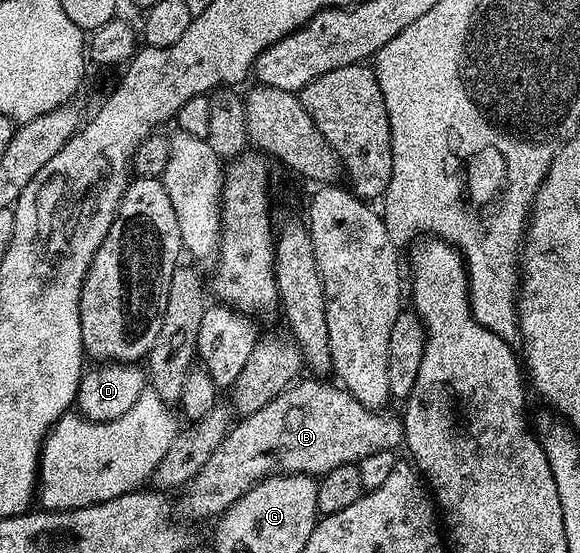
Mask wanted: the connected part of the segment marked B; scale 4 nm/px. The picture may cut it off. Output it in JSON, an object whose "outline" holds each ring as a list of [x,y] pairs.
{"outline":[[[308,376],[292,383],[277,398],[270,400],[266,408],[258,408],[258,412],[243,415],[231,427],[225,439],[211,453],[209,460],[194,476],[180,495],[180,510],[188,518],[212,518],[224,513],[244,495],[255,482],[261,482],[269,474],[277,471],[285,474],[306,474],[319,476],[326,472],[334,472],[334,468],[359,464],[366,456],[374,456],[374,452],[396,450],[404,441],[404,423],[389,412],[371,410],[362,405],[349,390],[339,384],[331,386],[328,380],[319,380]]]}

